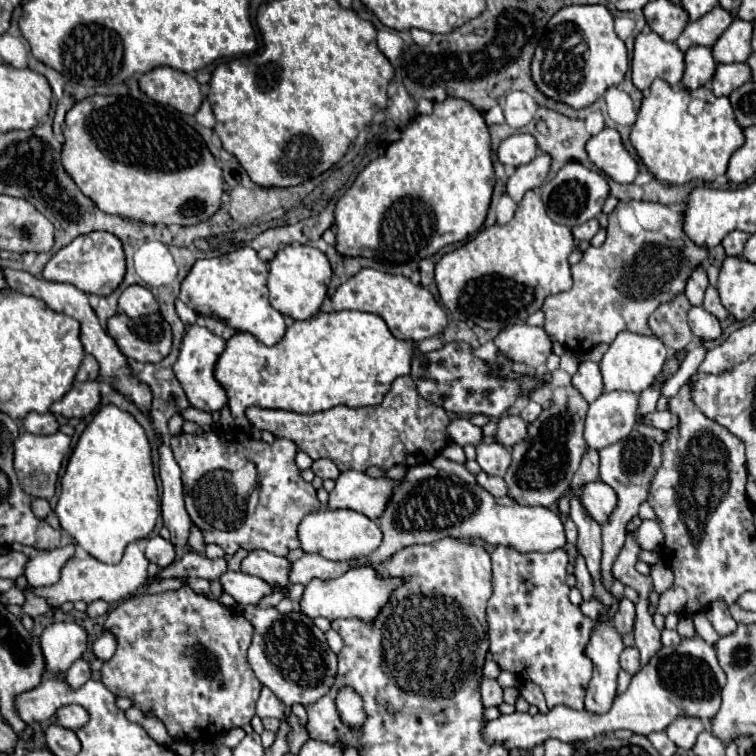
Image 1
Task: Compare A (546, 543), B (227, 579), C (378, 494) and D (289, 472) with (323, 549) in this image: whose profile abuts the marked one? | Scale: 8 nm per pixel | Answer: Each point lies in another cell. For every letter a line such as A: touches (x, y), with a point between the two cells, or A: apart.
A: touches (354, 557)
B: apart
C: touches (355, 511)
D: touches (301, 522)

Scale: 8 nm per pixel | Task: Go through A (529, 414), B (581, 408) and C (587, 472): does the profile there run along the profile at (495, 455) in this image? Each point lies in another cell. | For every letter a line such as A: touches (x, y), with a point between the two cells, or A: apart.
A: apart
B: touches (510, 463)
C: apart

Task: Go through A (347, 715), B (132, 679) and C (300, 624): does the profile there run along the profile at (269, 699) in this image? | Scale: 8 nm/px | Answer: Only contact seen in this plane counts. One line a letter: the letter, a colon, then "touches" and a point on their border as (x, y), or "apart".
A: apart
B: touches (257, 700)
C: touches (277, 696)

